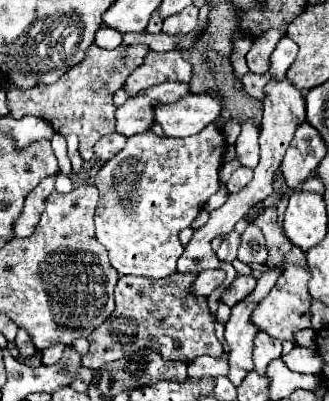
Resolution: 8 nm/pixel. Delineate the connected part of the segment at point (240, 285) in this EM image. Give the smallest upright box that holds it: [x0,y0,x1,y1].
[219,275,257,305]

